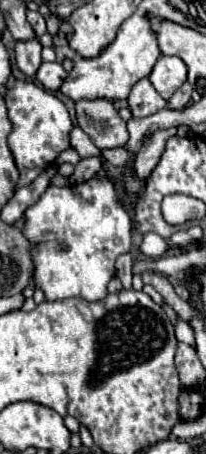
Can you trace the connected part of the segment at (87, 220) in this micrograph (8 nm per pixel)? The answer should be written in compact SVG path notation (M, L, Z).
M91 178L83 184L65 188L49 186L41 198L25 210L23 236L31 242L31 258L35 262L33 284L43 290L45 300L57 302L67 298L83 298L89 302L103 300L107 296L107 284L115 276L115 260L131 250L131 218L125 208L117 202L113 182L103 178Z

